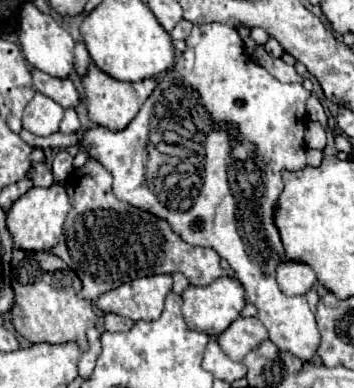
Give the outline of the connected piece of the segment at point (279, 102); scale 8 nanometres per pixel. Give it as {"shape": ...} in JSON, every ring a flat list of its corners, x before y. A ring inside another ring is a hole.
{"shape":[[211,22,211,24,195,24,193,30,191,30,191,36,185,40,187,42,187,50,175,60,175,66,173,70,169,70,165,74,165,78,157,84,157,88,153,90,153,94,147,98,147,102,143,104,143,108,139,110,139,114,131,120,131,124,121,130,121,132,111,132,107,128,93,128,89,130,85,136,83,136,83,142,81,142,81,148,85,152,89,152,91,158,99,160,113,176,113,192,119,200,125,200,127,204,133,204,135,208,141,208,153,216,161,216,163,220,169,222,169,226,173,228,173,232,177,232,187,244,193,244,193,246,211,246,223,260,229,262,231,270,235,272,235,276,239,278,239,282,243,284,245,288,245,296,247,296,247,302,249,304,255,304,259,314,257,318,263,322,263,326,267,328,269,332,269,340,273,344,277,344,281,350,287,350,291,352,293,356,301,358,301,360,311,360,315,350,317,350,317,344,319,344,319,332,317,332,317,324,315,324,315,316,305,300,305,296,285,296,277,284,277,266,281,264,283,260,283,244,281,244,281,238,279,238,279,232,277,232,277,224,275,224,275,212,277,212,277,200,283,192,283,170,291,170,291,172,297,172,301,168,307,166,307,160,305,160,305,140,303,140,303,134,305,134,305,126,307,126,307,112,305,112,305,102,309,98,309,92,303,88,303,84,283,84,279,82,277,78,273,78,265,68,261,68,257,62,251,60,251,56,245,54,245,48,243,48,243,40,237,32,237,28,233,26,227,26,227,24,217,24,217,22],[155,172,169,172,161,184,157,186,157,192,155,192]]}

